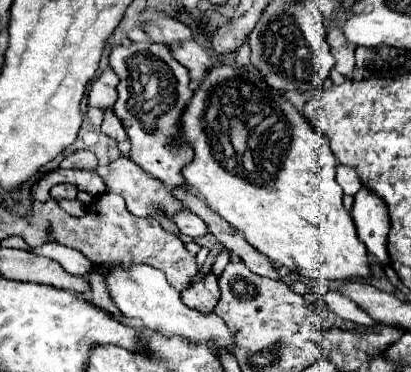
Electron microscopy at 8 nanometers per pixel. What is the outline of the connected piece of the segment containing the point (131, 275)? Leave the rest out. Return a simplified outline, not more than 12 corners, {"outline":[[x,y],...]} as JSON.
{"outline":[[93,266],[125,316],[213,352],[233,338],[217,314],[185,306],[161,270]]}

